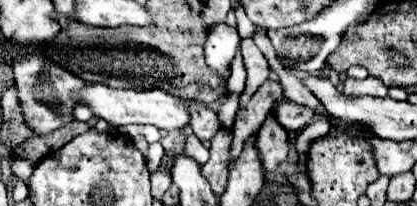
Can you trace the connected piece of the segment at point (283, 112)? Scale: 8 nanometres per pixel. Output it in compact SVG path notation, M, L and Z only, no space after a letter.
M281 102L275 108L275 116L285 130L301 130L311 122L315 112L307 106L297 106L293 102Z

